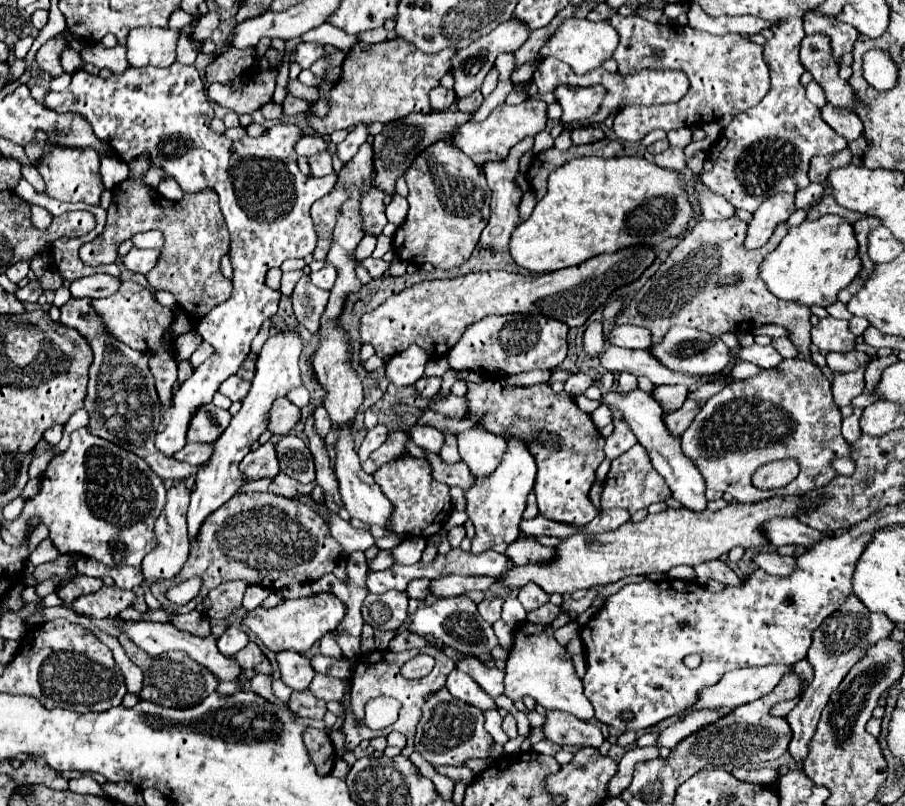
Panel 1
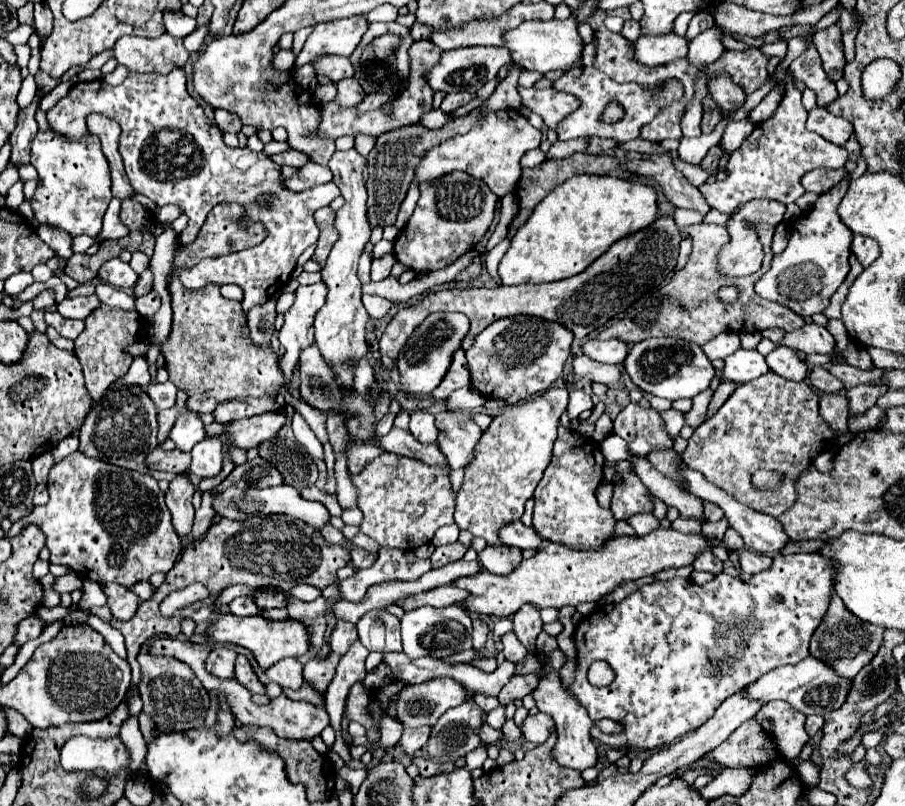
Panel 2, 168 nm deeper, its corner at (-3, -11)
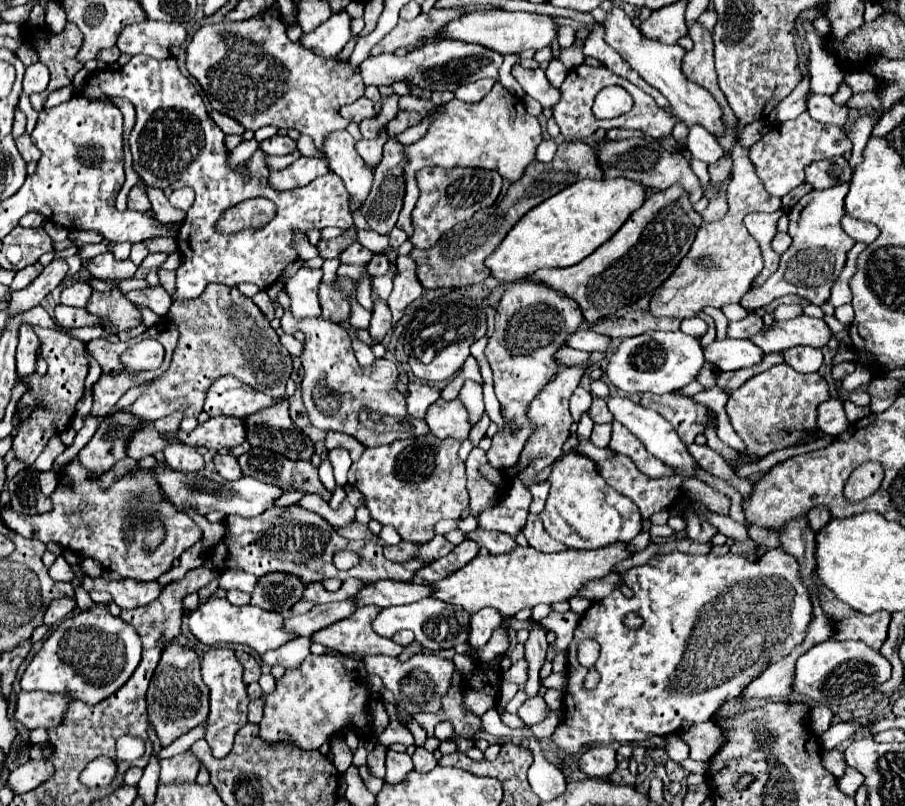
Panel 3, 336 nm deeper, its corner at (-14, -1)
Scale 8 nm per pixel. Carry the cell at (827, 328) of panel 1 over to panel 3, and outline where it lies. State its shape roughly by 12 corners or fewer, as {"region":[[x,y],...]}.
{"region":[[806,314],[776,320],[750,340],[764,354],[822,348],[830,328]]}

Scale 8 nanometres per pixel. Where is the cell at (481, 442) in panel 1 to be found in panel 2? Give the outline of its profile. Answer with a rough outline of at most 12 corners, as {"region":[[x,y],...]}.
{"region":[[439,412],[437,444],[465,470],[483,430],[465,412]]}

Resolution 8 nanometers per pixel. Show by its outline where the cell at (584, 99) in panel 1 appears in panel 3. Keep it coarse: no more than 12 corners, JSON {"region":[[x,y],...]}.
{"region":[[520,64],[512,76],[528,96],[552,108],[560,90],[548,84],[542,68]]}

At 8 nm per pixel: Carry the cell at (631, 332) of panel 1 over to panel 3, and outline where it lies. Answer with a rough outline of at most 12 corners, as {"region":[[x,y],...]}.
{"region":[[578,328],[566,338],[566,346],[592,352],[610,350],[610,338]]}

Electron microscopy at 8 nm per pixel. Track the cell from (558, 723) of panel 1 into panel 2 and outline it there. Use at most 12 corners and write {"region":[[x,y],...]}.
{"region":[[539,712],[527,716],[521,730],[533,744],[557,732],[553,718]]}

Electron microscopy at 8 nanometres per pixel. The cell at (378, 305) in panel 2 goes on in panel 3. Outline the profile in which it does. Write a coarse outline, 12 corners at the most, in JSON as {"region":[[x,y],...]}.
{"region":[[378,302],[372,310],[370,336],[380,344],[390,330],[388,304]]}

